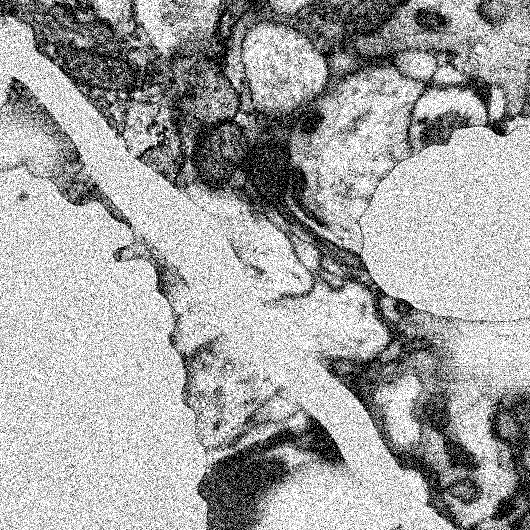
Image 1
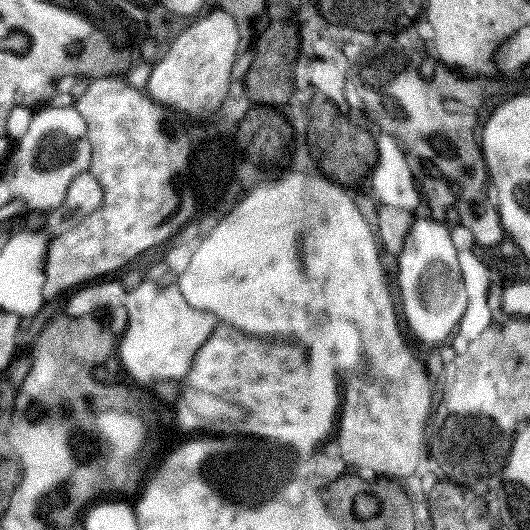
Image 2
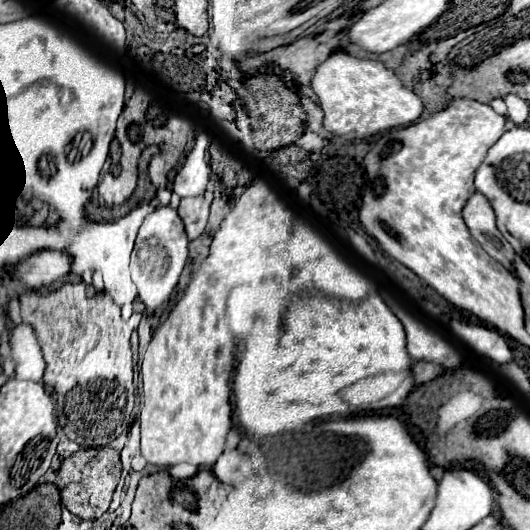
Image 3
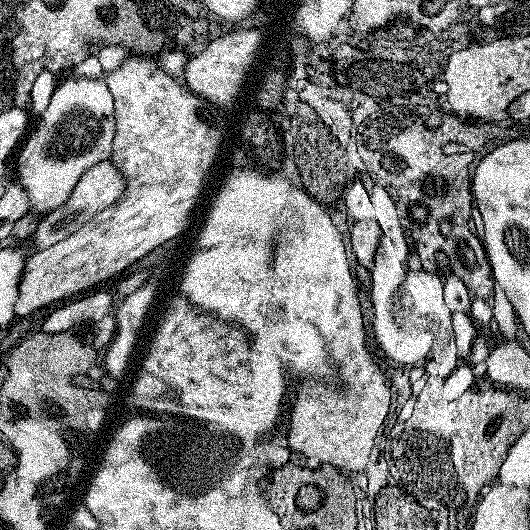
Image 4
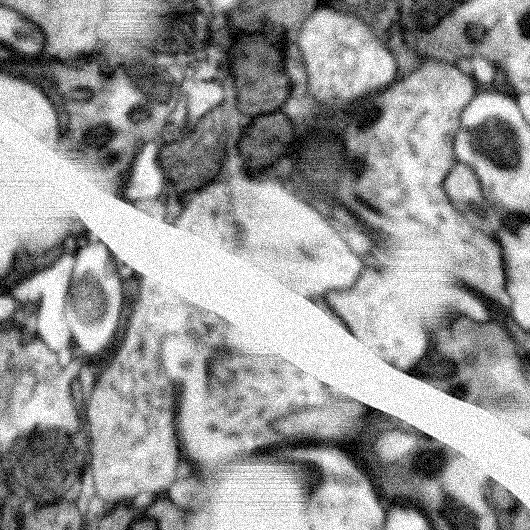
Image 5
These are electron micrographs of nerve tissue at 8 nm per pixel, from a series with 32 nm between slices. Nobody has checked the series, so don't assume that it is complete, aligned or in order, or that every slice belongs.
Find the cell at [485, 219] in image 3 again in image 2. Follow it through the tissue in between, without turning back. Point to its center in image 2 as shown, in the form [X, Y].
[85, 192]

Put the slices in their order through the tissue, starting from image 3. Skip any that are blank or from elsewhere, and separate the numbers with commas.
3, 5, 2, 4, 1

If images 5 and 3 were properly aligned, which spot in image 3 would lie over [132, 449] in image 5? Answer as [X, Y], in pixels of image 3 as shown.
[179, 411]

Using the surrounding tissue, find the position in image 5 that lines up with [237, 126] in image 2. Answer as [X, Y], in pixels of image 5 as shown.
[295, 124]

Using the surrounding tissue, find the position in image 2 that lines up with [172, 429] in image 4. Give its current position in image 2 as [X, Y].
[234, 446]

